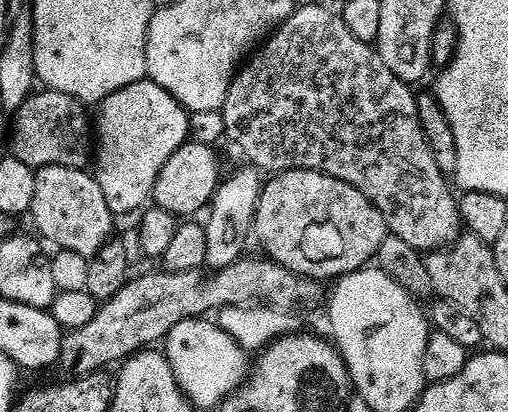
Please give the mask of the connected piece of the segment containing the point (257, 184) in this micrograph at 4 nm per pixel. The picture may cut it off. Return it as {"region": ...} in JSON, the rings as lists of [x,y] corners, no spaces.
{"region":[[[242,166],[231,177],[220,183],[209,202],[209,214],[205,219],[206,262],[205,266],[212,271],[219,271],[235,264],[244,252],[245,240],[250,237],[255,223],[256,206],[262,192],[263,176],[260,169],[254,166]]]}

